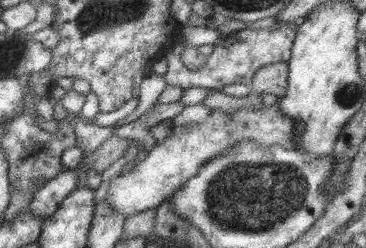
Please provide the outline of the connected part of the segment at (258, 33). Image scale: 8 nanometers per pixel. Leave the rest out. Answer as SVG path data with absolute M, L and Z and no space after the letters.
M275 17L275 21L277 23L278 28L276 29L242 29L239 30L238 32L232 32L225 40L222 41L220 39L220 42L215 42L213 46L213 52L211 55L206 57L205 64L202 64L202 66L198 67L196 70L190 70L187 69L184 64L182 64L182 61L179 60L179 50L175 45L171 45L171 47L163 53L162 56L164 56L164 59L166 60L166 72L163 73L164 80L166 80L166 86L177 86L178 88L181 88L181 90L186 90L187 88L192 88L193 86L198 86L198 88L208 88L208 90L218 90L222 89L223 86L228 86L228 84L244 84L244 85L249 85L251 82L252 75L260 68L262 68L264 65L268 64L274 64L274 63L284 63L286 64L289 61L290 57L290 50L291 50L291 45L293 44L293 39L295 38L295 29L293 28L294 22L281 22L277 20L277 17Z

